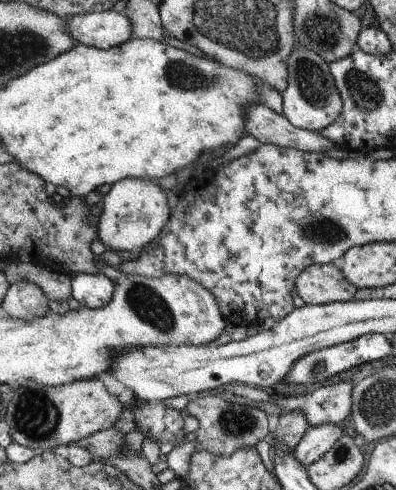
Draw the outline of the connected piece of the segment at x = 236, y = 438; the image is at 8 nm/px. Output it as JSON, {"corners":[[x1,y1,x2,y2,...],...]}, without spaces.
{"corners":[[207,395,206,397,197,397,190,400,187,407,189,415,197,418,199,421,199,429,197,430,197,450,207,450,217,455,227,455,233,453,242,447,253,447,257,445,258,441,269,440,269,429,267,428,267,414,257,407,249,405,241,405,226,401,219,395]]}

